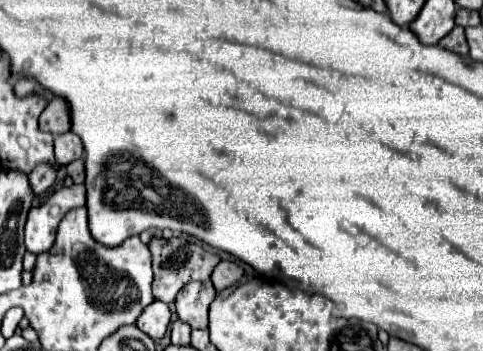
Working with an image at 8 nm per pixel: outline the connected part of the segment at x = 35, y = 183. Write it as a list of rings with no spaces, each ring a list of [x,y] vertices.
[[[37,165],[29,173],[29,181],[31,181],[31,187],[33,187],[35,195],[47,191],[55,183],[55,177],[57,177],[57,169],[53,165]]]

